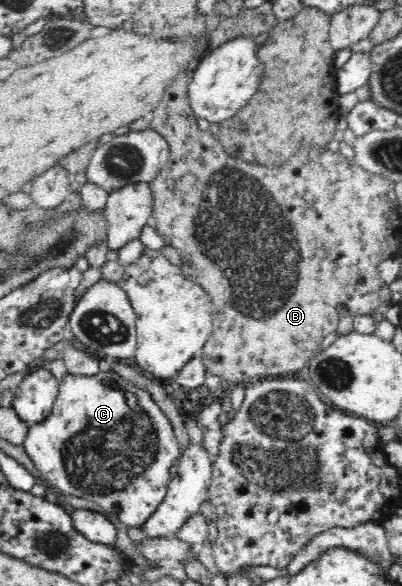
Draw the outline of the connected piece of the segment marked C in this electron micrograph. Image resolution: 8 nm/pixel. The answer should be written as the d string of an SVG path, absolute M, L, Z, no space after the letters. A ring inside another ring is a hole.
M112 370L98 371L95 375L66 373L59 382L50 414L29 426L22 444L24 450L42 477L57 490L94 502L102 512L112 512L126 526L140 528L162 504L171 482L170 469L181 455L174 426L146 394L150 392L144 388L122 384L120 375Z

